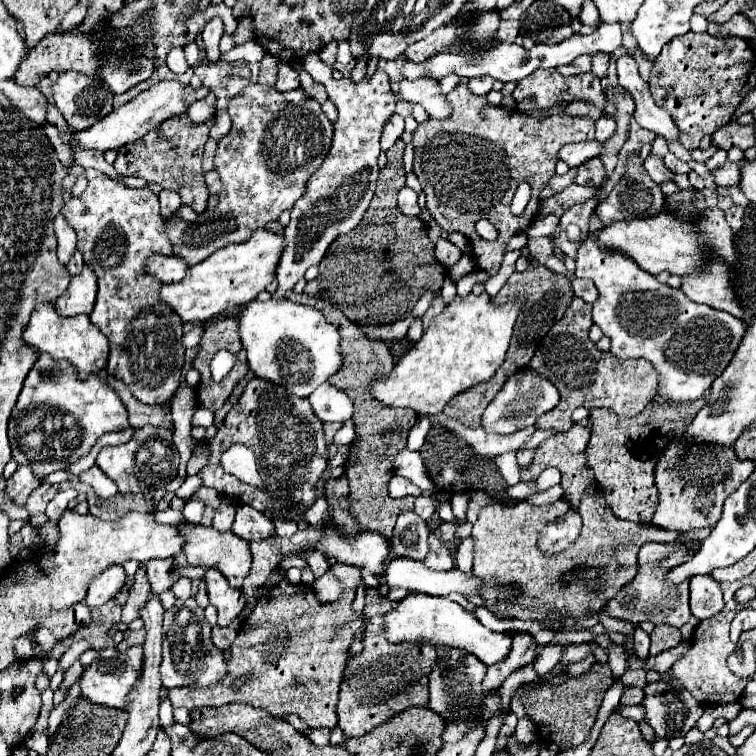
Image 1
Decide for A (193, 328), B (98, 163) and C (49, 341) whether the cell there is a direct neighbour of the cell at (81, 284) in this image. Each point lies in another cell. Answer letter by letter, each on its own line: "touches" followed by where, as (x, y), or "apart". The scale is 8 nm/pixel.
A: apart
B: apart
C: touches (67, 316)

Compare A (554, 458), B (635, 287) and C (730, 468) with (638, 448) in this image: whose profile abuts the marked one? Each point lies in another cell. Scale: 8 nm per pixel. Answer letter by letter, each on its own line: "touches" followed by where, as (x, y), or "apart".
A: touches (587, 457)
B: touches (680, 401)
C: touches (655, 477)

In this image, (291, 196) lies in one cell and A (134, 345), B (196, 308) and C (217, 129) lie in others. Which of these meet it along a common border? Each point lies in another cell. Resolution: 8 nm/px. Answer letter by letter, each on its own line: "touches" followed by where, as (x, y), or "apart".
A: touches (167, 237)
B: touches (226, 245)
C: touches (231, 126)

